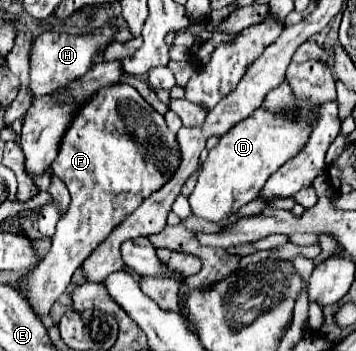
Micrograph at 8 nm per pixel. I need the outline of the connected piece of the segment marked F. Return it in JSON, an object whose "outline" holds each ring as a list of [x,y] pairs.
{"outline":[[[116,83],[98,89],[98,93],[76,111],[62,137],[58,157],[52,163],[52,173],[66,183],[72,195],[70,209],[56,225],[50,253],[38,267],[22,277],[18,285],[18,291],[30,301],[38,317],[50,313],[82,261],[116,225],[172,177],[178,163],[176,135],[166,127],[164,117],[146,105],[134,87]]]}

